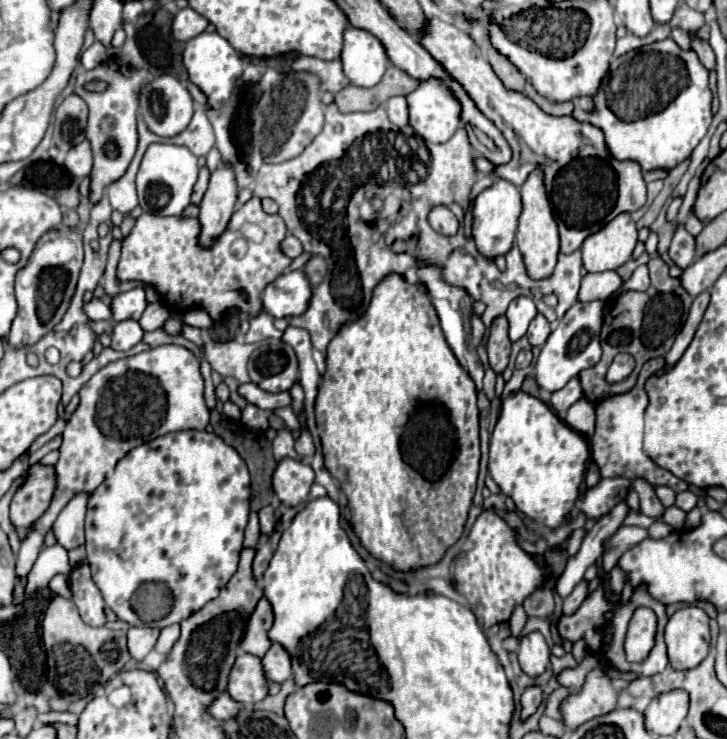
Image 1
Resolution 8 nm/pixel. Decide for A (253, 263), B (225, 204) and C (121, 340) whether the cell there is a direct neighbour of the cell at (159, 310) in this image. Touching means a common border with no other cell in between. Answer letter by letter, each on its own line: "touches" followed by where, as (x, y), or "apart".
A: touches (166, 304)
B: apart
C: touches (141, 326)

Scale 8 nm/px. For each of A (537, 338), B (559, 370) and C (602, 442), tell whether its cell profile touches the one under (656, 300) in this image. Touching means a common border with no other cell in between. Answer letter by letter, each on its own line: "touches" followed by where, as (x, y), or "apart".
A: apart
B: touches (599, 341)
C: touches (635, 382)

